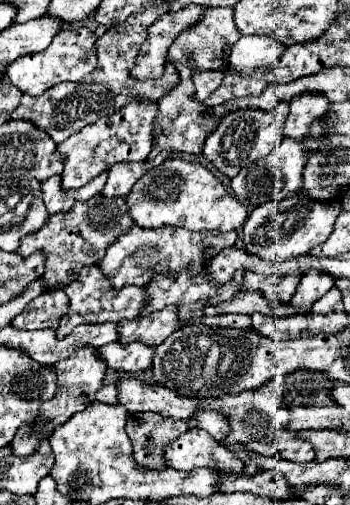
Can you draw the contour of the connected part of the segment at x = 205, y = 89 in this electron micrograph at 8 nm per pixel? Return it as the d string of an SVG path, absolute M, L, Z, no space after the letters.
M187 55L187 59L189 59L189 67L191 67L191 75L193 75L191 79L193 79L193 85L195 85L195 91L197 91L197 99L205 101L221 85L221 81L225 77L225 69L221 69L221 71L201 71L201 69L195 67L191 55Z

